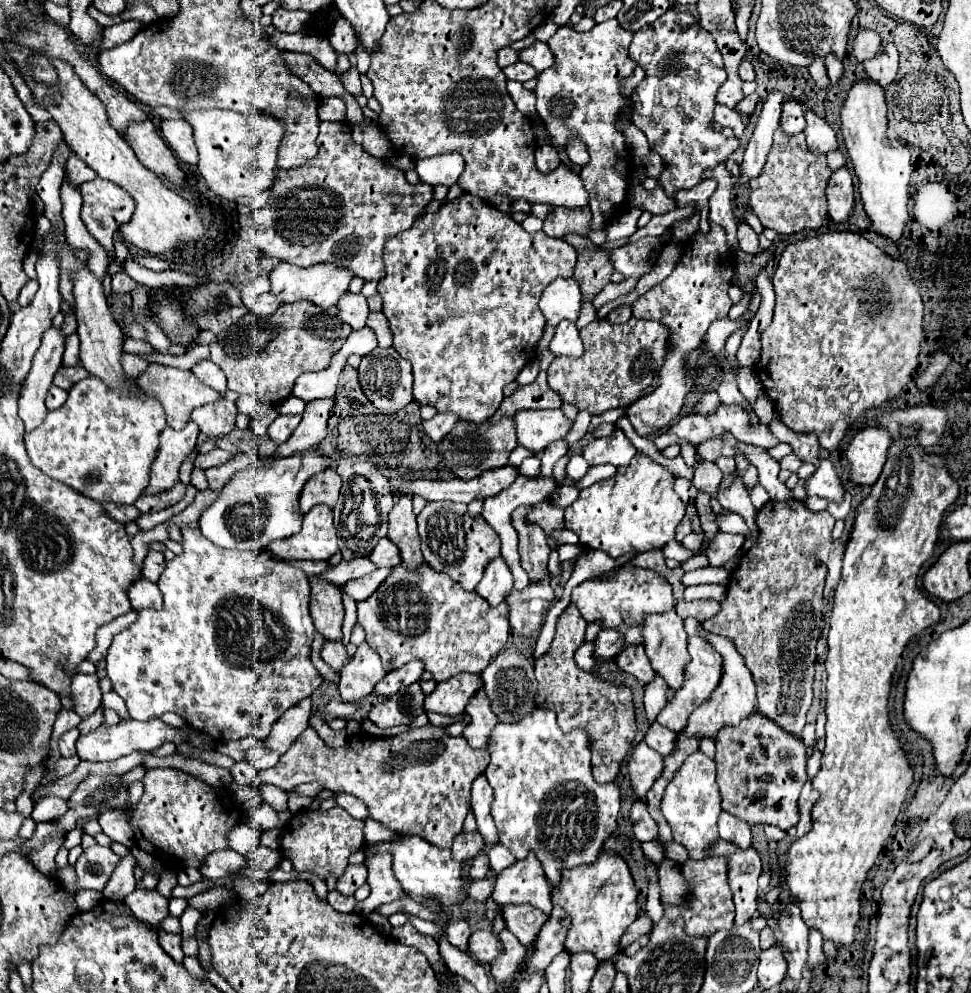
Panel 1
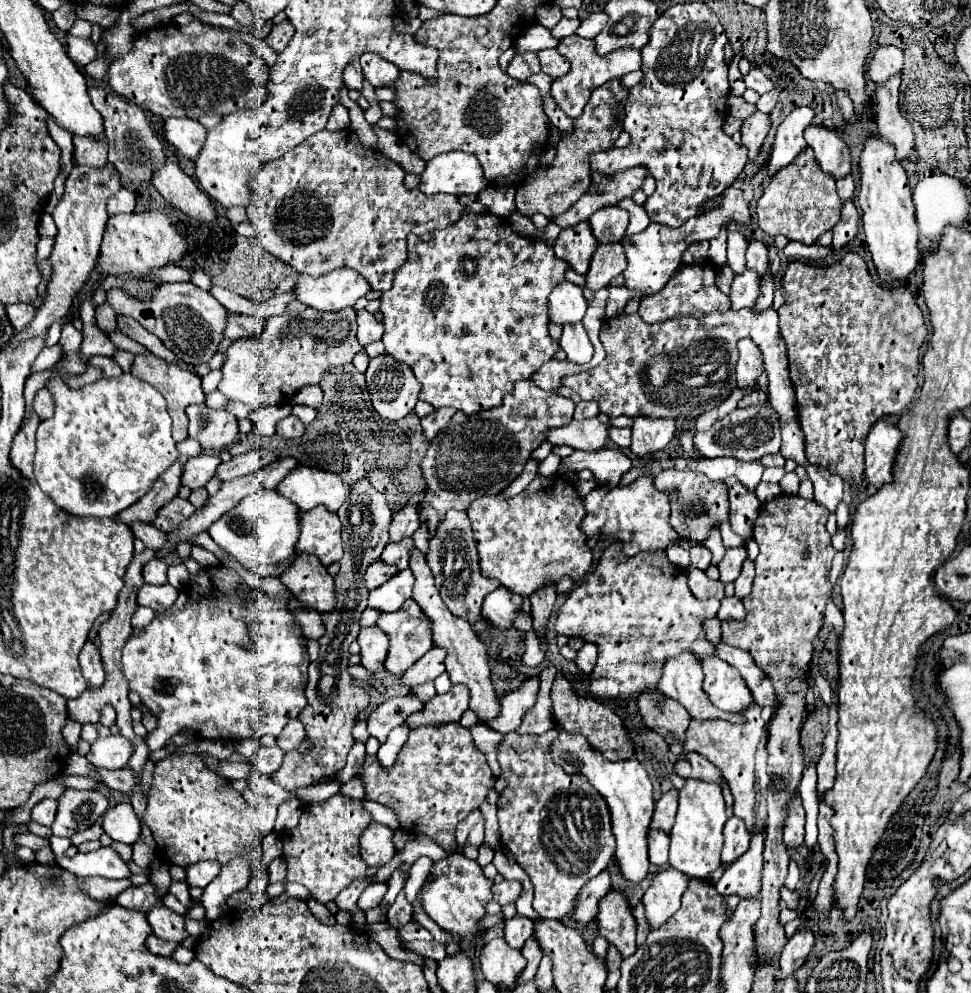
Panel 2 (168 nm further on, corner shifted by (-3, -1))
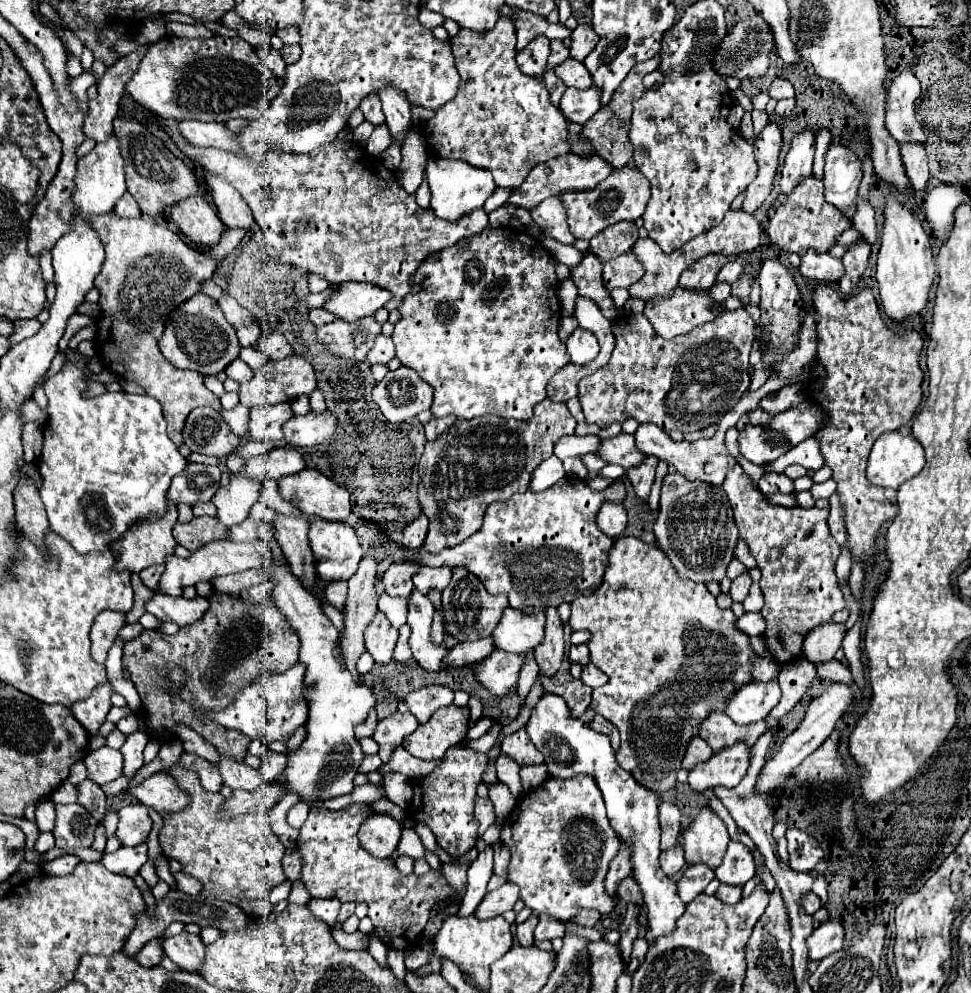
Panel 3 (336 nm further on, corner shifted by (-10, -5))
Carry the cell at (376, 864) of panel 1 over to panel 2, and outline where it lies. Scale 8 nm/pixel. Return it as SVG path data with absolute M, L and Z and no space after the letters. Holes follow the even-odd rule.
M379 823L367 827L361 835L361 857L367 867L381 867L395 857L395 847L391 841L391 829Z

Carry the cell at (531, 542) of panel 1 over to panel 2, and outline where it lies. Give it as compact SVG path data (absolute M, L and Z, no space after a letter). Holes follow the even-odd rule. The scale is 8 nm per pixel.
M543 585L543 589L537 589L531 593L531 615L533 615L533 631L545 641L545 623L553 611L557 591L555 585Z

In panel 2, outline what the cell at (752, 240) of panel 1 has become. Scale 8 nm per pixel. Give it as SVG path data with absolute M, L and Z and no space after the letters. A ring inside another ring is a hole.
M751 241L747 247L747 267L755 269L759 275L763 275L767 261L769 261L767 247L761 241Z

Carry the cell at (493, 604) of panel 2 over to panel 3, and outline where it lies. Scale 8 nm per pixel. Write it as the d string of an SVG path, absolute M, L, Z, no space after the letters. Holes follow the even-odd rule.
M506 609L500 625L494 629L492 637L496 647L508 653L528 653L542 643L546 625L546 613L540 611L538 615L524 615L516 609Z

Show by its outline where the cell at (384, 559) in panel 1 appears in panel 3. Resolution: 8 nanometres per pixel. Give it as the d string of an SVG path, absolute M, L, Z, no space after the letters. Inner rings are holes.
M544 399L542 403L536 405L534 417L530 421L502 419L496 415L474 417L470 421L456 419L446 433L436 437L434 441L428 441L418 463L418 475L420 475L418 501L420 501L422 513L430 521L428 539L422 545L424 550L440 553L446 547L462 543L464 539L468 539L472 533L476 533L482 527L482 519L490 503L508 501L516 493L526 493L530 489L530 479L534 469L552 455L552 447L562 435L574 435L574 427L576 427L576 421L570 415L566 403L554 403L550 399Z

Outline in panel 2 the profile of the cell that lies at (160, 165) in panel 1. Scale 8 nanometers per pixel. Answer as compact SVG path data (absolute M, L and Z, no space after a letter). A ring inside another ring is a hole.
M165 159L165 165L153 173L151 183L173 207L187 213L189 217L199 221L215 219L215 207L211 199L195 185L189 175L181 171L177 163Z

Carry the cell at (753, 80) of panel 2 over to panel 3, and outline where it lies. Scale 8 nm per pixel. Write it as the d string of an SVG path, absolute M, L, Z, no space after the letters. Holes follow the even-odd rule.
M774 79L768 94L771 98L776 100L784 99L784 97L794 97L794 87L790 85L790 81L784 79Z

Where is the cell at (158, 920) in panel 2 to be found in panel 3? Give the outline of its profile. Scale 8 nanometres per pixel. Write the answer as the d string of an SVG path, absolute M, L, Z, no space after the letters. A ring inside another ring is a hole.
M180 933L176 937L162 939L164 953L182 969L188 973L200 973L202 961L204 961L204 943L198 935Z

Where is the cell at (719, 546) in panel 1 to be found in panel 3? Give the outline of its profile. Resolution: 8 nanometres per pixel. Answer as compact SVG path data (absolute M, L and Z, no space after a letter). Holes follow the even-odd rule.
M748 573L736 577L736 579L732 581L732 587L730 587L730 597L732 597L732 601L734 601L734 603L742 603L742 601L746 599L746 595L748 595L750 585L752 585L752 579L750 579Z

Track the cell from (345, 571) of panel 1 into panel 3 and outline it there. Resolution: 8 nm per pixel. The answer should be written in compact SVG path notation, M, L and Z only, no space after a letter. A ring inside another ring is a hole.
M404 561L392 563L382 579L384 591L392 597L408 597L414 589L412 577L416 573L418 573L418 565L414 565L414 563L404 563Z

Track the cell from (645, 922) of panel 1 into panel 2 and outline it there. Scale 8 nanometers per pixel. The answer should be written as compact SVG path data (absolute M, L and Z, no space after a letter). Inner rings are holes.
M663 869L653 875L649 889L643 895L645 917L651 929L659 929L681 905L681 895L687 889L689 877L677 869Z

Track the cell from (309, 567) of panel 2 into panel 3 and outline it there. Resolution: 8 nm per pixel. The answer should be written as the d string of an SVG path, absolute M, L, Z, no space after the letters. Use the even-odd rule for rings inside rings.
M278 513L274 517L274 539L288 559L292 573L306 587L324 587L324 583L320 583L314 573L314 559L308 545L308 527L310 523L306 517L290 517Z

